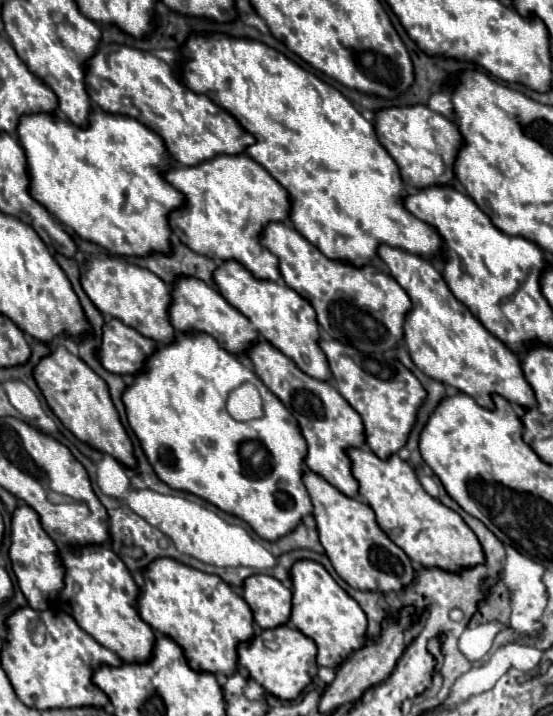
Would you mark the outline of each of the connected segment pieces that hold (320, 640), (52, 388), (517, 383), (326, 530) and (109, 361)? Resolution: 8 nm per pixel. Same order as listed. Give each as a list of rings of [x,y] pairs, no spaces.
[[[314,560],[294,562],[290,578],[292,578],[290,624],[314,640],[318,648],[316,660],[320,666],[328,668],[342,664],[354,650],[358,650],[364,644],[364,634],[366,634],[364,610],[352,596],[348,596],[336,584],[336,580],[328,574],[328,570],[320,562]]]
[[[56,346],[50,350],[48,356],[38,360],[32,374],[34,374],[34,380],[42,396],[52,408],[52,412],[78,440],[90,444],[92,448],[100,452],[114,456],[128,468],[136,468],[136,458],[132,454],[132,442],[110,400],[106,382],[88,364],[84,364],[78,356],[70,354],[66,348]]]
[[[386,244],[378,248],[378,258],[410,296],[412,308],[404,320],[404,340],[414,364],[424,374],[474,396],[484,408],[494,408],[494,404],[490,404],[490,392],[498,392],[518,406],[534,404],[534,392],[530,392],[530,384],[526,384],[522,368],[518,368],[520,358],[470,314],[450,292],[440,270],[430,260]]]
[[[312,470],[304,472],[302,482],[312,498],[312,516],[316,520],[320,542],[334,570],[346,584],[352,588],[400,592],[406,584],[410,584],[410,580],[414,580],[410,558],[380,530],[374,518],[374,510],[366,502],[342,494],[326,478]]]
[[[106,318],[98,348],[100,364],[114,374],[134,374],[142,368],[142,360],[154,352],[156,342],[136,332],[132,326],[116,318]]]

